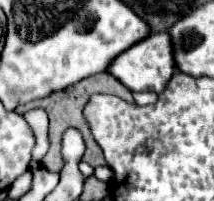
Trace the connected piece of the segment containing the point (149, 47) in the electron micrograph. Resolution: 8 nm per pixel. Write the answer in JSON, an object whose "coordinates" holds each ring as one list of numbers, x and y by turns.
{"coordinates":[[151,32,147,38,143,38,143,42,137,42,131,46,131,50,119,54,119,58,115,58,115,62,111,62,107,68,107,72,119,78,119,82,123,82,123,86,127,86,131,92,161,92,173,76,173,70,171,44,165,32]]}

